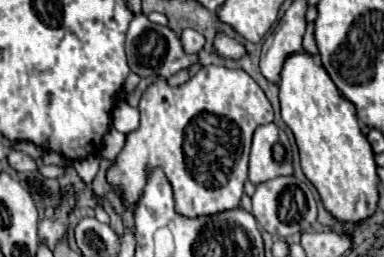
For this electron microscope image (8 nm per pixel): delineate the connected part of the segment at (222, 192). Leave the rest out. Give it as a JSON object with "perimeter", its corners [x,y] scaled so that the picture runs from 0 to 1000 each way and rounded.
{"perimeter":[[[526,257],[474,335],[438,335],[427,304],[411,304],[365,389],[365,498],[328,529],[328,568],[302,607],[297,646],[281,661],[281,708],[323,778],[354,802],[365,778],[365,732],[375,732],[380,661],[422,654],[448,708],[458,817],[474,840],[563,833],[594,809],[615,809],[630,770],[630,716],[646,693],[646,591],[656,521],[677,482],[708,475],[708,412],[682,342],[635,280],[594,272],[583,257]]]}

